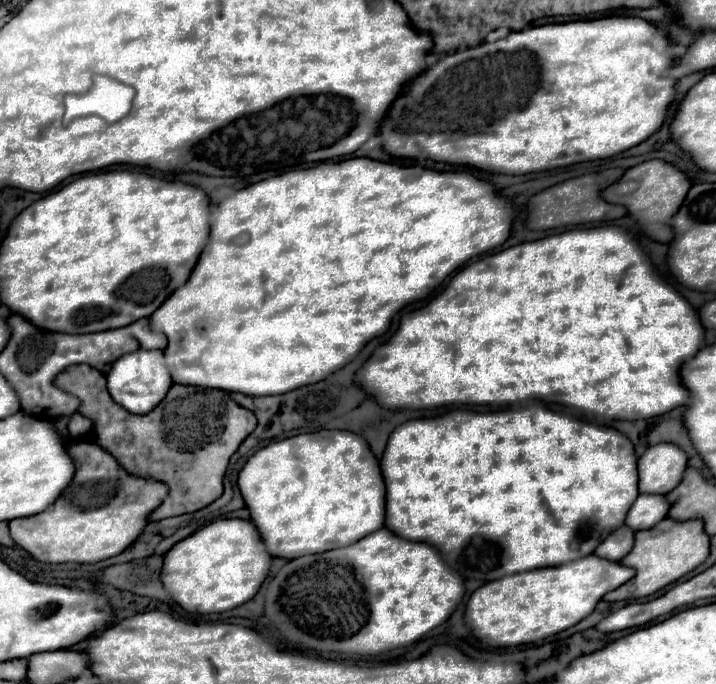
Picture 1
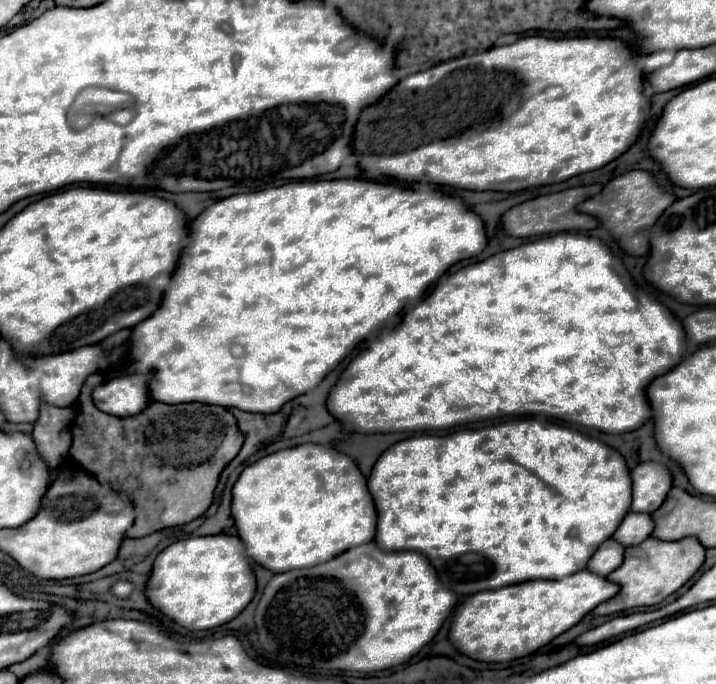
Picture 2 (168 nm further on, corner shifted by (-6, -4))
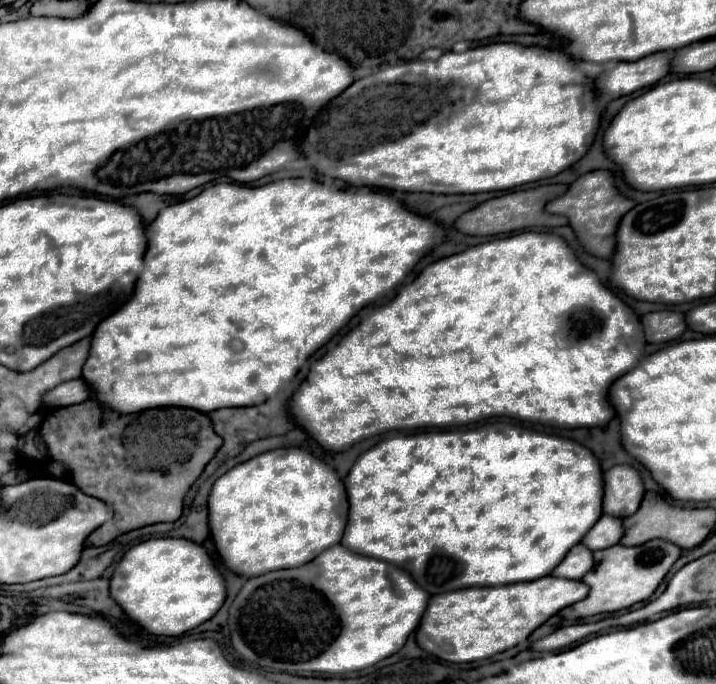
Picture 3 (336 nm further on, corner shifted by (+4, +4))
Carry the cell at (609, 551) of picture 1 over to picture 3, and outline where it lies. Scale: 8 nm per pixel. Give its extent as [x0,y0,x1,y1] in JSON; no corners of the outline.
[552,544,592,580]

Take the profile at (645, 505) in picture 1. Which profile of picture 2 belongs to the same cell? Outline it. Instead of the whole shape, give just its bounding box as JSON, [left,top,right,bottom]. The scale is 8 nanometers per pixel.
[614,512,654,546]

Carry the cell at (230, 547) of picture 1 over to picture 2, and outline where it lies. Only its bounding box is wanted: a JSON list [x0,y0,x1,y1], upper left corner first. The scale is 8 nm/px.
[146,534,256,630]

